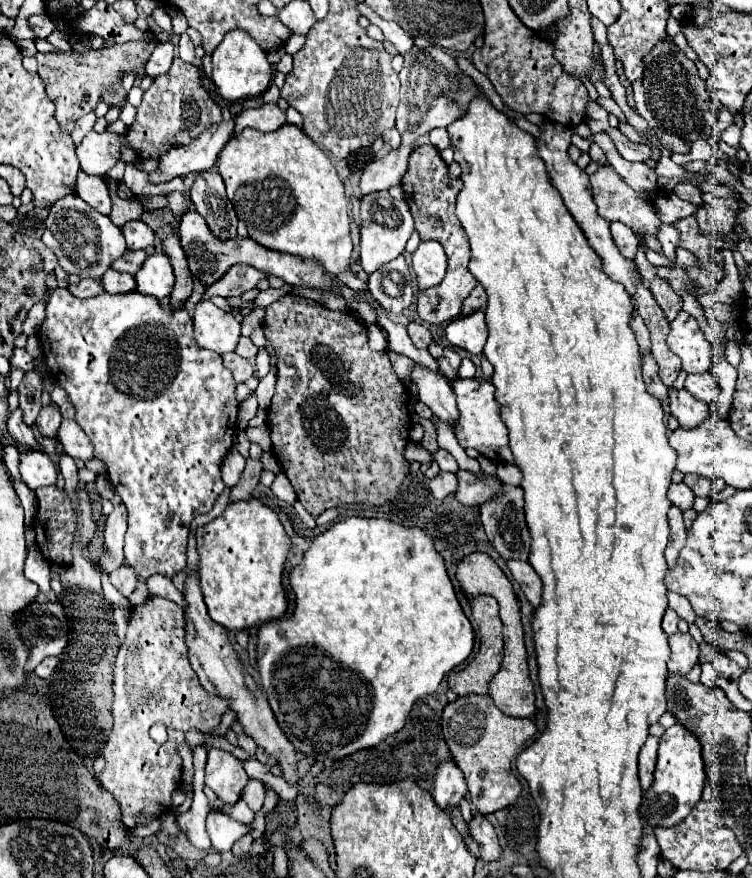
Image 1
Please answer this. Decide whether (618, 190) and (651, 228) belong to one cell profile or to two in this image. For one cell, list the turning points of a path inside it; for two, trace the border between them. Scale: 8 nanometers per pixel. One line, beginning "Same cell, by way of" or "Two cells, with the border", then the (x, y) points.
Same cell, by way of (642, 205)

